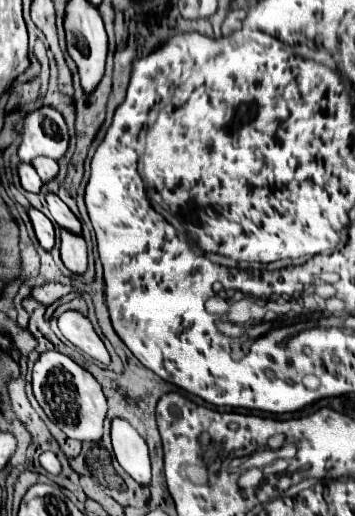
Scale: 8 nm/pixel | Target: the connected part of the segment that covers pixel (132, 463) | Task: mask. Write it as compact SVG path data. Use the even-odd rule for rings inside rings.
M113 419L111 423L111 441L117 463L139 483L151 483L151 465L145 439L125 421Z

